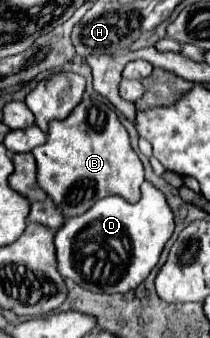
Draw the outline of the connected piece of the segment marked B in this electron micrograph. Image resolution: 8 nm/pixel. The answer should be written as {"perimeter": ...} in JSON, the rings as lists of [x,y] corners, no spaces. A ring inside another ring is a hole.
{"perimeter":[[[83,97],[83,101],[71,111],[71,115],[63,121],[51,121],[47,131],[45,145],[33,151],[37,159],[37,181],[39,187],[59,205],[65,217],[83,215],[95,201],[107,195],[119,195],[129,203],[139,201],[139,185],[143,183],[143,163],[129,143],[129,133],[121,125],[117,113],[109,109],[105,103],[93,101],[91,97]]]}

